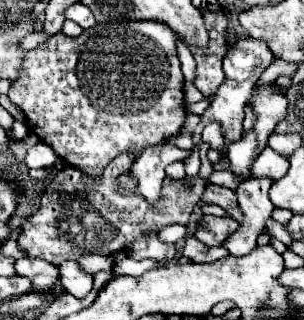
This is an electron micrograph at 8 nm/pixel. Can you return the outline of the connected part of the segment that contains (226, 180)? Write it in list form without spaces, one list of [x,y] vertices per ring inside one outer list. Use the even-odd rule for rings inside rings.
[[[118,156],[114,164],[104,170],[100,180],[86,180],[82,172],[74,166],[66,166],[56,174],[46,192],[40,200],[40,208],[24,222],[18,244],[28,256],[42,258],[52,264],[60,264],[62,260],[78,260],[84,254],[102,254],[110,256],[120,250],[130,250],[132,242],[150,234],[158,232],[170,224],[188,224],[192,210],[198,206],[198,200],[204,194],[206,184],[217,184],[231,190],[236,190],[239,182],[231,171],[212,171],[207,179],[190,178],[194,188],[184,188],[182,180],[172,182],[170,178],[164,180],[162,196],[154,208],[146,208],[146,202],[138,194],[126,194],[118,186],[118,178],[130,170],[134,156]]]

